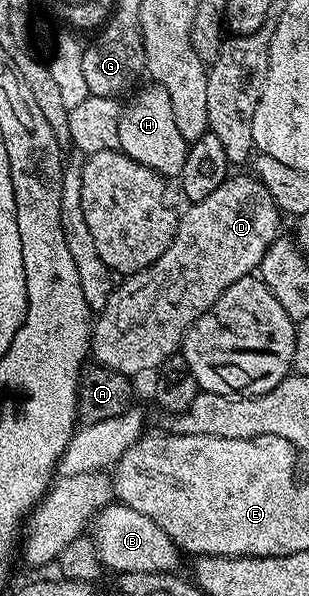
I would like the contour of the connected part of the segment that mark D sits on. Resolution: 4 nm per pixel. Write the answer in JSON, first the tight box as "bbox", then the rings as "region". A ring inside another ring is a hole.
{"bbox":[90,173,280,377],"region":[[[250,173],[231,174],[216,193],[204,197],[204,201],[189,204],[185,209],[186,212],[181,212],[170,247],[144,269],[125,276],[111,291],[104,309],[97,312],[90,332],[90,355],[101,367],[116,369],[131,377],[137,377],[141,371],[157,372],[159,365],[181,348],[186,330],[218,300],[220,293],[224,293],[228,285],[257,272],[264,253],[280,235],[280,212],[276,201],[272,201],[272,193],[268,193],[262,182]]]}

